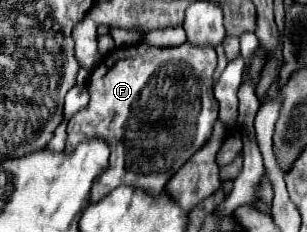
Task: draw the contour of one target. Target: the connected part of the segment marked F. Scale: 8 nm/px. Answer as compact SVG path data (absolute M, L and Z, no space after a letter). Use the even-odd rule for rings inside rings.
M147 42L129 46L129 48L115 48L111 50L103 62L91 72L89 84L89 104L87 108L79 110L67 126L67 146L77 148L77 144L89 138L101 138L111 146L111 162L107 172L103 172L91 190L91 204L99 202L117 186L133 186L143 188L149 194L161 194L161 184L167 180L209 140L213 124L219 114L219 104L213 96L213 70L217 66L217 54L213 46L195 46L185 42L177 48L157 48L149 46Z

